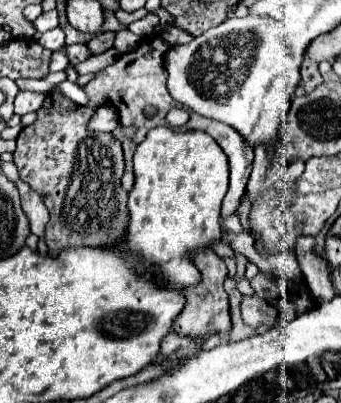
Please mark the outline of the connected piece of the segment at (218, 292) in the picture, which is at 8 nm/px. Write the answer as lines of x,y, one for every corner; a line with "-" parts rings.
211,248
191,250
189,258
199,268
201,282
197,286
189,286
183,290
185,306
183,306
181,314
175,318
175,330
177,330
177,334
185,334
189,338
207,338
213,332
227,334
231,328
229,300
227,300
227,292
223,290
223,280
227,278
227,266

